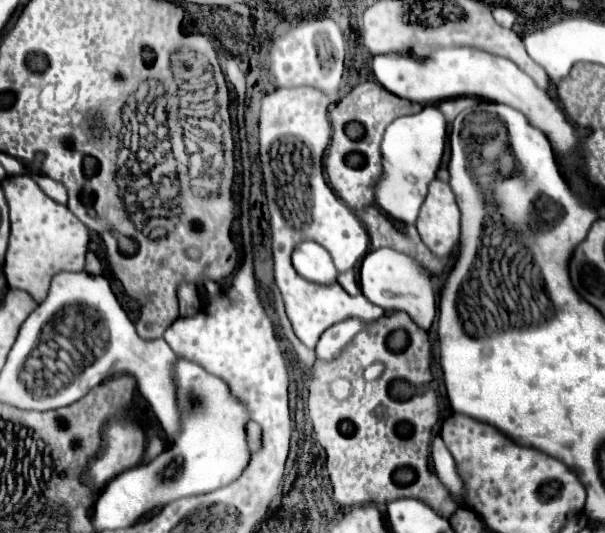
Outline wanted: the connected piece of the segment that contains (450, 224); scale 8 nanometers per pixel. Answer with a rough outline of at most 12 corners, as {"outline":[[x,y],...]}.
{"outline":[[434,179],[416,229],[436,257],[458,245],[460,211]]}

